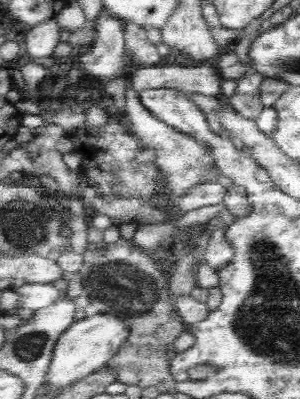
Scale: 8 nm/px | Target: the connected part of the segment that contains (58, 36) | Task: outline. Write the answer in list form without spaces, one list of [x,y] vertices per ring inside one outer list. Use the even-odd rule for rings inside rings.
[[[51,17],[51,19],[41,21],[39,25],[26,30],[24,35],[27,53],[31,57],[47,59],[53,55],[53,49],[65,38],[66,33],[56,17]]]

